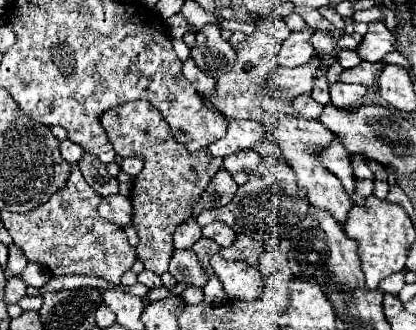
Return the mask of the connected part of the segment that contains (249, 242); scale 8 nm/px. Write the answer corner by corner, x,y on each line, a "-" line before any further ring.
239,234
230,248
220,250
220,255
226,260
242,260
250,266
257,266
259,255
263,252
262,246
264,242

